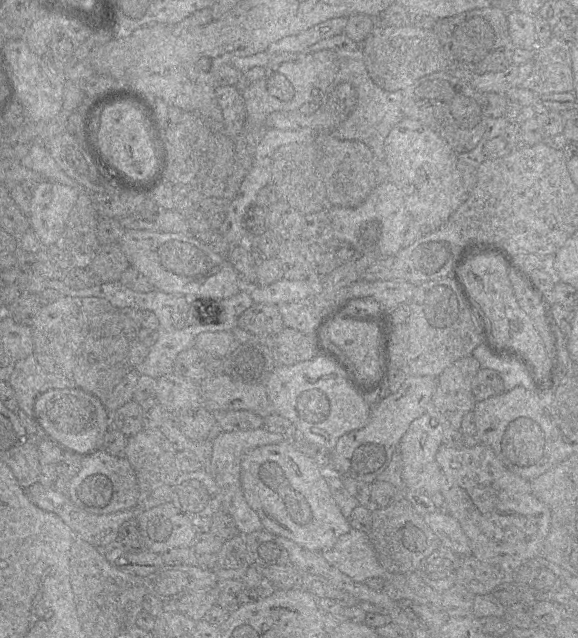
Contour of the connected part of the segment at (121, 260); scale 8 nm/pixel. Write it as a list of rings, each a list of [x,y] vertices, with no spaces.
[[[120,243],[101,244],[89,269],[101,282],[119,281],[122,273],[130,266]]]

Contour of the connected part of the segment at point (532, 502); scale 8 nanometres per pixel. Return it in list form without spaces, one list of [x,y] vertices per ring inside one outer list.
[[[442,444],[436,461],[445,476],[441,492],[444,511],[459,522],[469,540],[471,556],[499,567],[507,579],[524,562],[541,555],[541,545],[550,529],[551,511],[532,494],[529,480],[506,468],[484,444],[461,448]]]

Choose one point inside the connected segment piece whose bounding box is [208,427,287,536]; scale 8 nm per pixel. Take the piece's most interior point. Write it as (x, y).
(228, 448)

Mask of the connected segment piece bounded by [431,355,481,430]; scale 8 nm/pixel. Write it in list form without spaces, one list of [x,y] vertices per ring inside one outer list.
[[[470,355],[456,360],[437,377],[437,387],[431,401],[458,430],[464,416],[476,405],[472,382],[480,369],[477,359]]]

